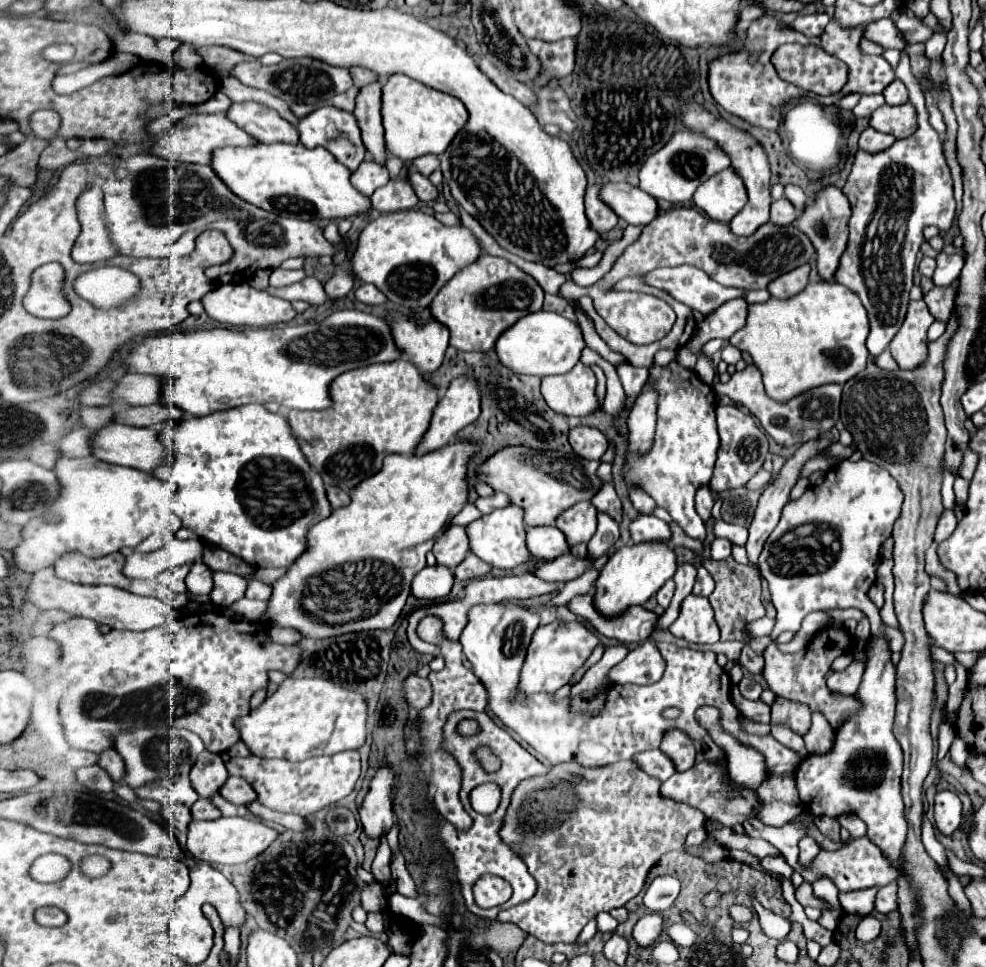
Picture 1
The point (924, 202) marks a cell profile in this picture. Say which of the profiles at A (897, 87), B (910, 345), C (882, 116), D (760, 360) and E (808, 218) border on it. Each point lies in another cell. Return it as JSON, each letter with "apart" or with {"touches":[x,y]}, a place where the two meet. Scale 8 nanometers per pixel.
{"A":{"touches":[905,86]},"B":{"touches":[900,325]},"C":{"touches":[916,122]},"D":{"touches":[863,307]},"E":{"touches":[848,231]}}

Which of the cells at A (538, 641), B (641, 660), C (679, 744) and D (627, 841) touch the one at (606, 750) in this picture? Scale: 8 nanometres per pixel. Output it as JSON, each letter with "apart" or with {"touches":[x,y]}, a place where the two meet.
{"A":{"touches":[524,659]},"B":{"touches":[648,683]},"C":{"touches":[679,731]},"D":{"touches":[590,765]}}

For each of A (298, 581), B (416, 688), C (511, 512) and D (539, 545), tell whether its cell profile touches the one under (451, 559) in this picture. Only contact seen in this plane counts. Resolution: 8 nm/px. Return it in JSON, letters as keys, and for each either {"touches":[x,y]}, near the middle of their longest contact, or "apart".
{"A":{"touches":[439,535]},"B":"apart","C":{"touches":[468,538]},"D":"apart"}

